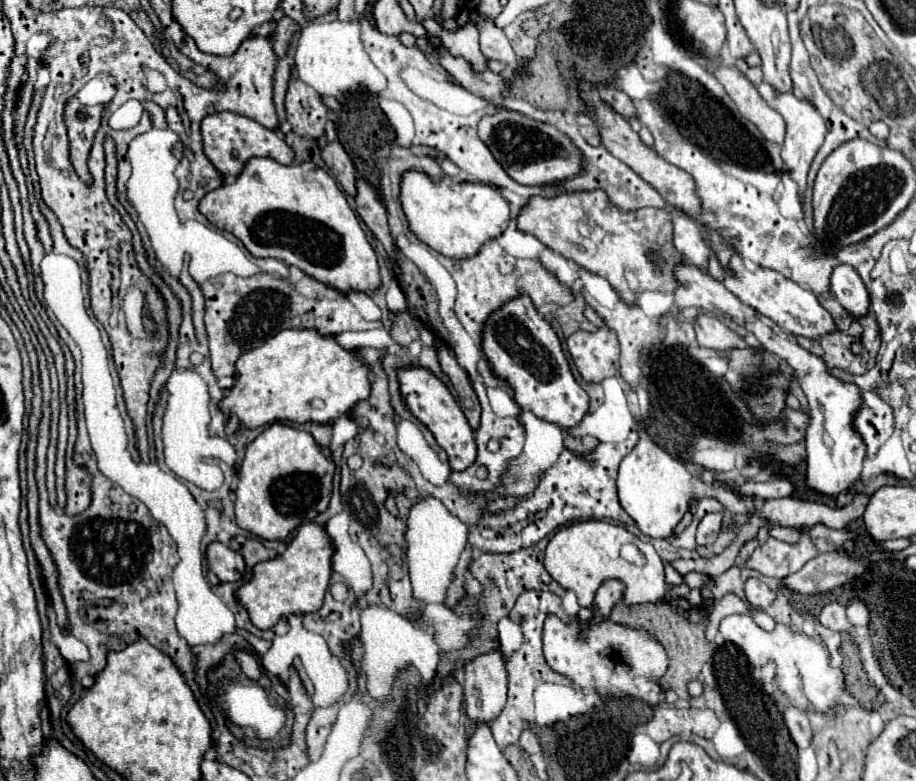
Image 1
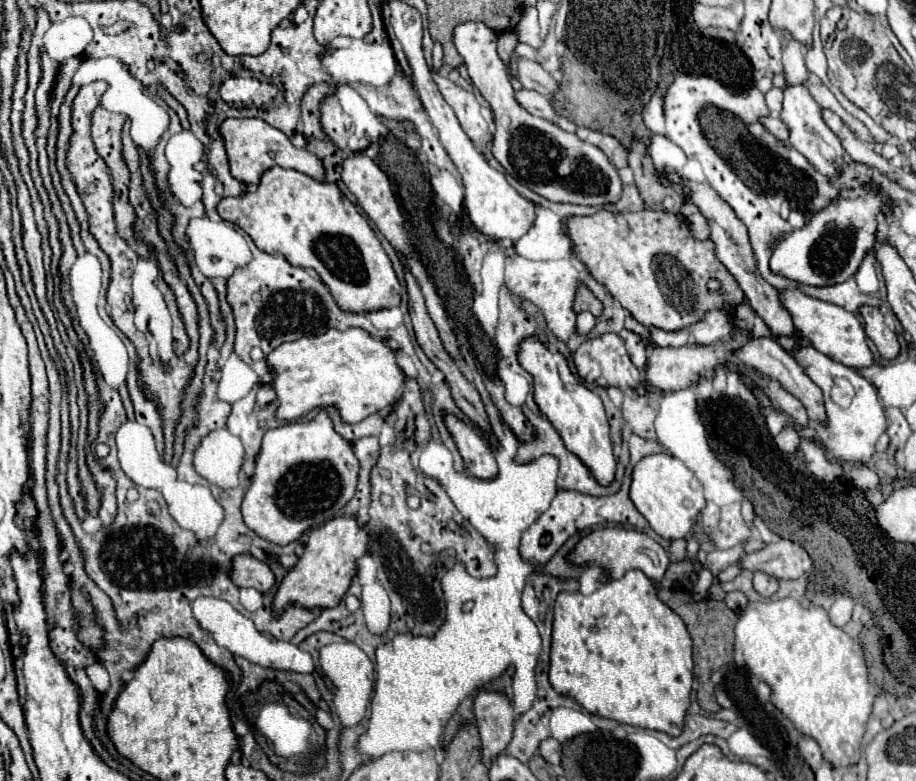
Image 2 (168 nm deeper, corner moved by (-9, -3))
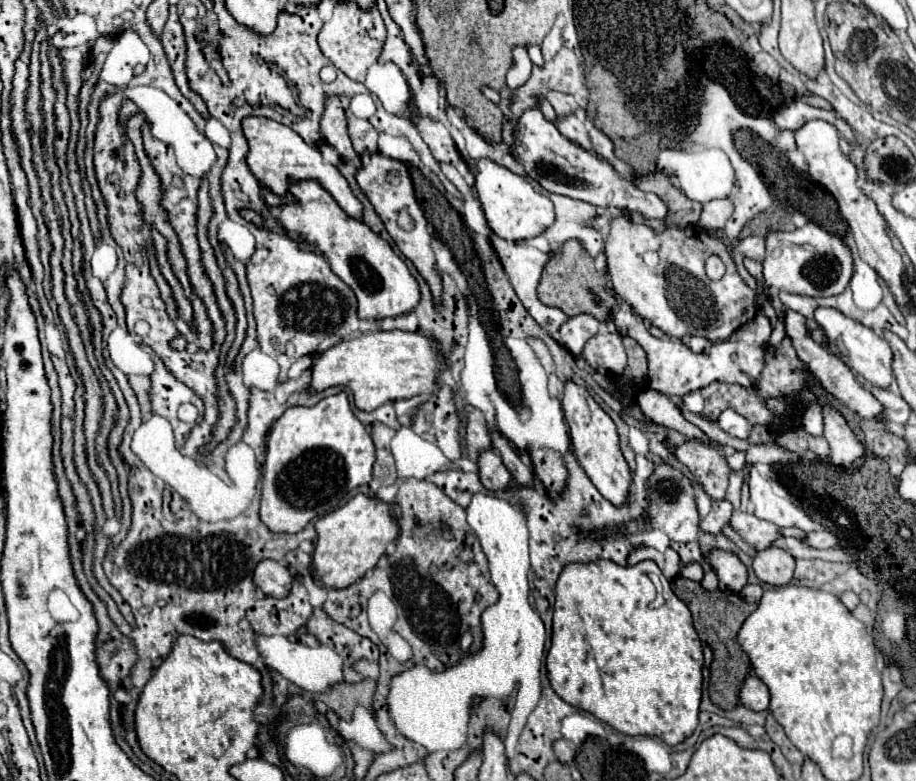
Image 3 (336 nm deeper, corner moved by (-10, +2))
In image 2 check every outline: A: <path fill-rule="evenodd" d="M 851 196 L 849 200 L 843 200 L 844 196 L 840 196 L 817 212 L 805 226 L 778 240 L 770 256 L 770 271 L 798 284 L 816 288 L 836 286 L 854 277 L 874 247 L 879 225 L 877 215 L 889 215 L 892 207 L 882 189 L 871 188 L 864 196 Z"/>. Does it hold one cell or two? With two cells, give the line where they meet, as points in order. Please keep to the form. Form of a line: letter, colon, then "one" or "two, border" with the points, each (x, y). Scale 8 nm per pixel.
A: one

